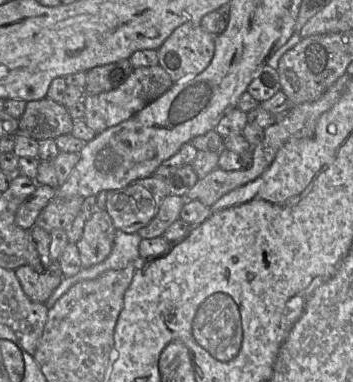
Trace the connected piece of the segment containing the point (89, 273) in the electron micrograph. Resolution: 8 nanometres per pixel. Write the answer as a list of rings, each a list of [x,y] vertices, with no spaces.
[[[116,230],[114,246],[110,255],[101,263],[92,267],[81,269],[76,275],[63,277],[60,285],[44,303],[49,310],[55,302],[65,294],[74,284],[99,277],[108,270],[119,270],[128,266],[129,263],[138,263],[140,260],[139,244],[142,237],[138,233],[125,233]]]

